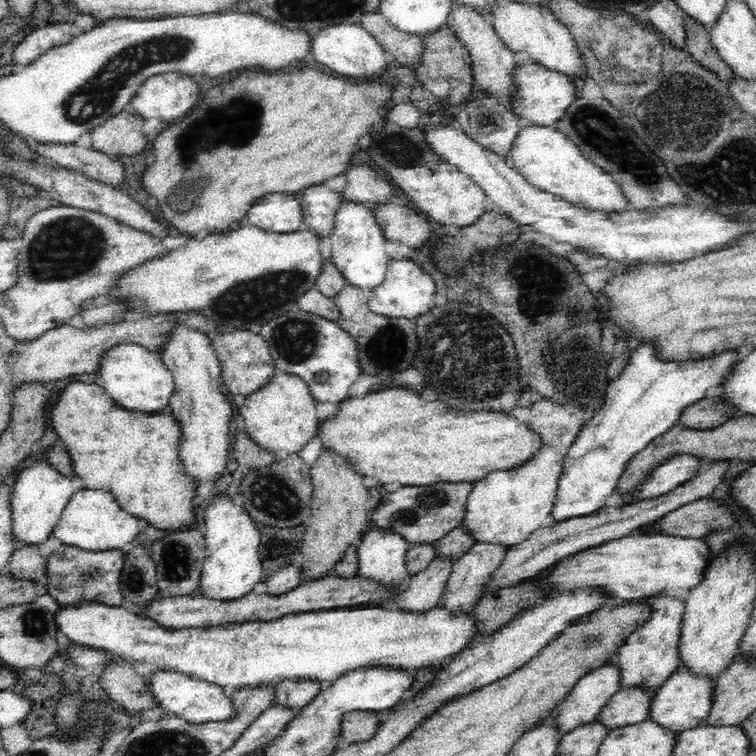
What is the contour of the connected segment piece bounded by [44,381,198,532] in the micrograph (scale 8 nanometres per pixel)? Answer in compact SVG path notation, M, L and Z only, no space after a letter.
M72 381L60 392L58 402L54 404L52 412L52 426L60 440L64 442L64 448L49 448L45 456L51 461L51 465L62 474L75 473L84 482L84 489L110 490L120 506L131 515L148 520L148 525L167 530L181 529L182 526L194 524L194 496L198 482L187 472L179 455L179 444L182 438L182 429L175 416L164 413L146 413L131 411L116 404L104 387L95 383L86 384L80 381Z

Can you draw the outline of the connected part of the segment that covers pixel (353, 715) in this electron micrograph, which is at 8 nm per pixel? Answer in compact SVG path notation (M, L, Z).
M348 710L341 716L340 735L337 748L346 748L348 744L368 740L380 723L376 710Z

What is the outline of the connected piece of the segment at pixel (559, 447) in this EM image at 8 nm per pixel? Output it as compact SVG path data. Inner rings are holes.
M544 396L542 400L533 401L529 409L530 420L524 424L540 438L536 452L521 464L481 477L468 495L463 524L474 535L476 543L486 541L512 547L527 540L539 528L555 523L552 511L564 461L589 416L588 408L574 401L559 402Z

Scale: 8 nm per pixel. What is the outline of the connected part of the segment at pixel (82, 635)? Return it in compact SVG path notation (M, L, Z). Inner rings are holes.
M76 601L70 605L60 605L54 621L63 632L78 644L88 644L92 648L106 648L126 661L148 662L163 671L173 671L210 681L220 687L243 688L245 685L280 683L285 679L310 677L327 685L350 670L368 665L394 665L399 668L438 667L446 665L464 649L482 639L482 628L473 610L450 610L437 605L425 612L412 613L408 610L384 607L360 607L352 610L327 610L290 614L270 622L230 623L212 628L189 628L168 630L158 627L154 620L136 614L129 606L111 606L98 601Z

